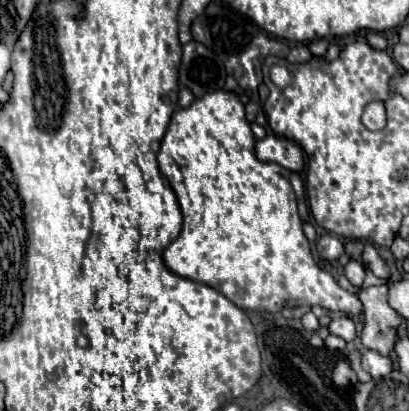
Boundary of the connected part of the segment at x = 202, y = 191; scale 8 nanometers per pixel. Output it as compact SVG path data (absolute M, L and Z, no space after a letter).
M213 92L195 100L189 108L181 108L173 114L161 150L157 154L159 170L169 180L181 212L183 230L163 252L165 264L171 272L207 284L219 290L225 298L243 310L257 312L281 312L281 308L293 300L319 304L331 312L343 312L357 316L363 312L361 300L343 290L335 278L317 266L313 260L309 240L301 230L301 218L297 212L295 192L289 184L289 170L279 164L261 162L255 158L255 136L245 120L241 100L233 92Z

